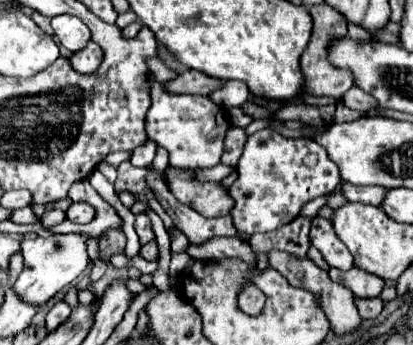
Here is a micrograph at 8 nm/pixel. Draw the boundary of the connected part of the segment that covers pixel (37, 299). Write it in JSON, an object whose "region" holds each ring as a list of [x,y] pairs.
{"region":[[[66,233],[66,235],[38,237],[34,241],[22,241],[24,271],[20,273],[20,277],[16,281],[16,293],[20,293],[24,297],[24,301],[36,303],[36,305],[46,303],[56,293],[60,293],[80,273],[84,273],[88,269],[88,265],[90,265],[88,239],[98,241],[100,237],[92,237],[88,233]]]}

